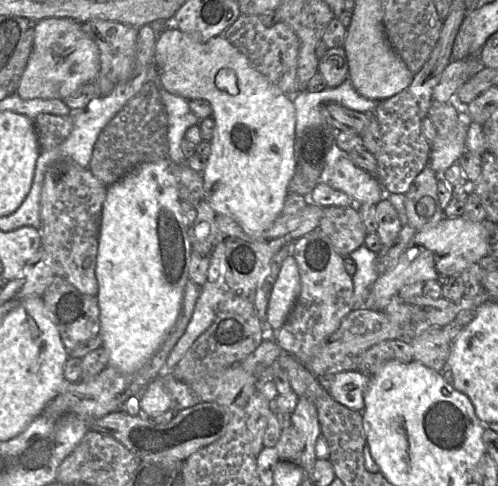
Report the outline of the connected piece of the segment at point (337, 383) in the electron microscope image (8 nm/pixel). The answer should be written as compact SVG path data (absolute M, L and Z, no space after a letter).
M345 371L320 380L324 381L326 390L338 403L351 410L364 410L364 394L370 382L368 373Z

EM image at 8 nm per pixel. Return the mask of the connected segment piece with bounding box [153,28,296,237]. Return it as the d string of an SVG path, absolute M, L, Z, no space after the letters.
M164 29L156 39L155 55L153 60L156 70L156 78L159 87L168 92L185 98L186 100L204 99L209 102L215 127L210 140L211 152L206 160L206 167L202 172L204 189L208 196L209 203L216 214L222 214L236 221L242 229L253 237L259 237L268 230L275 220L281 215L285 199L288 194L288 184L294 175L296 168L295 160L295 126L296 109L293 97L283 93L276 85L271 83L265 76L258 72L247 59L247 57L235 48L223 35L213 37L209 40L202 40L182 32L179 29Z

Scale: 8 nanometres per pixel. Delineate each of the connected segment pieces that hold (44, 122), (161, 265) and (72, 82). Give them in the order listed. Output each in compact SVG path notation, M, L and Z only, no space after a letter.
M40 114L33 122L40 151L52 150L61 145L70 135L73 116Z
M169 160L143 163L128 173L118 182L107 188L102 210L101 227L99 234L99 247L97 255L96 278L98 282L97 299L100 309L100 336L109 355L109 365L123 373L131 374L144 366L156 353L169 331L175 325L180 314L185 287L189 281L189 265L192 249L188 236L188 227L184 223L181 212L181 200L175 177L170 171Z
M45 18L37 21L31 54L19 80L17 93L24 100L64 100L88 82L93 82L100 73L99 51L96 43L82 29L81 23L71 18Z

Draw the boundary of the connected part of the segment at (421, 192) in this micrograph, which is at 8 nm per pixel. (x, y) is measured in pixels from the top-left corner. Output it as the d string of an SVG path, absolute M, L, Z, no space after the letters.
M428 164L404 194L408 224L417 231L432 228L446 219L437 195L437 183L440 177L441 174L436 173Z

